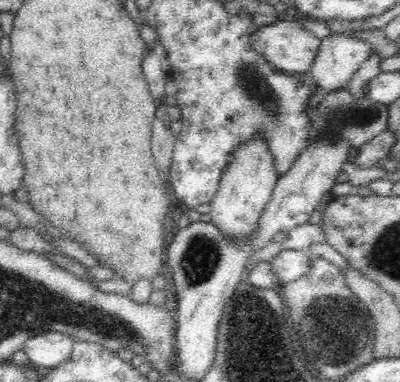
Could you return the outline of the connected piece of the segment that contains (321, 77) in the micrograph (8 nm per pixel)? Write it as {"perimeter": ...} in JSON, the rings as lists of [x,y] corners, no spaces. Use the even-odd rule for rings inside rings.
{"perimeter":[[[331,33],[321,39],[308,74],[329,92],[342,89],[354,72],[372,55],[372,46],[358,37]]]}

